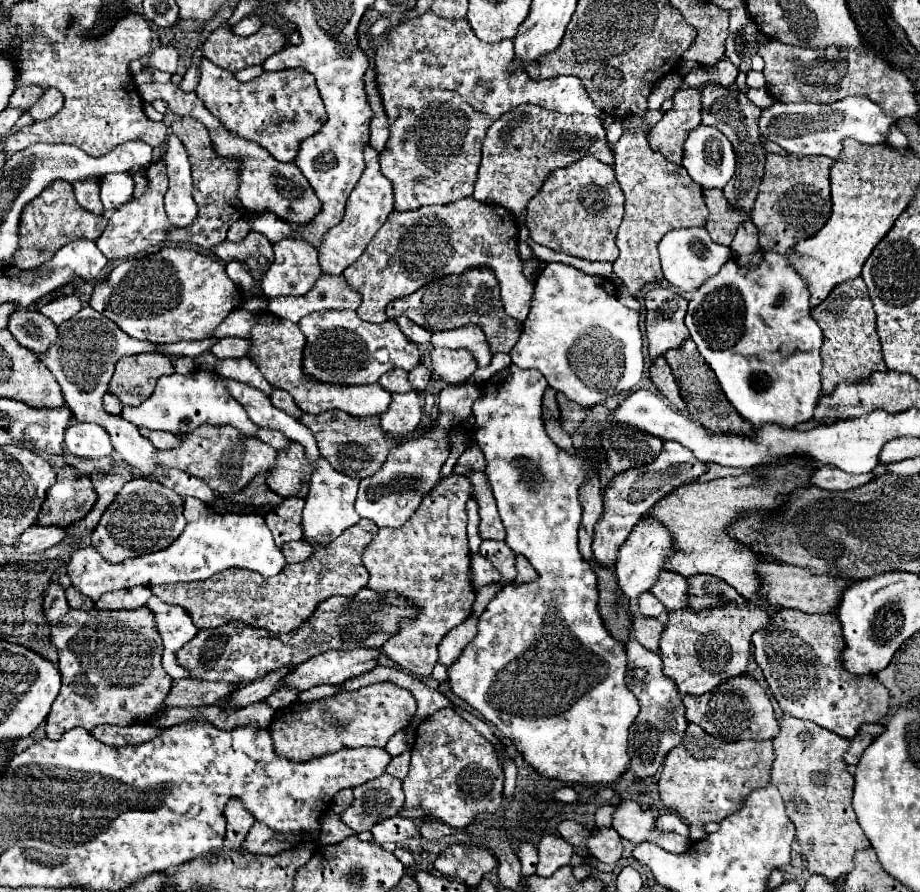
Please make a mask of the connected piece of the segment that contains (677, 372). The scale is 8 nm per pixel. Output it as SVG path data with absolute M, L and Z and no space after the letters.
M686 339L678 349L670 349L662 355L666 359L666 363L670 365L674 377L676 377L676 383L680 387L680 395L688 407L688 413L690 413L690 419L704 425L706 429L710 431L722 431L722 433L746 433L746 435L752 435L752 425L742 419L738 415L738 411L730 405L730 401L726 401L726 395L722 393L720 385L718 385L718 379L714 377L714 371L710 371L710 367L706 365L704 357L698 353L696 345L692 339Z

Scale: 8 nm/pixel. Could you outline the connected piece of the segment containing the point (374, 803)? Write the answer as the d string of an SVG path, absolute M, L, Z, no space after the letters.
M380 775L354 789L354 801L340 817L354 833L362 833L370 831L372 825L398 815L402 807L402 781L392 775Z

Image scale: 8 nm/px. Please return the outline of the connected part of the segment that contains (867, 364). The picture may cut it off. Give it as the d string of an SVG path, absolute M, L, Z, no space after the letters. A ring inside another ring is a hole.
M858 277L852 281L846 281L838 285L822 305L816 305L812 309L812 315L816 317L822 333L824 333L824 345L822 345L822 393L830 393L840 381L860 381L870 377L872 371L886 371L888 367L882 361L882 347L876 335L876 313L872 309L872 301L868 297L866 283Z

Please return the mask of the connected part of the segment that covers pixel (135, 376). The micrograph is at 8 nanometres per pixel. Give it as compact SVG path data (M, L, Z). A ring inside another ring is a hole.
M164 353L122 357L110 381L110 393L114 393L124 407L136 407L152 395L156 381L170 373L174 373L174 365Z

